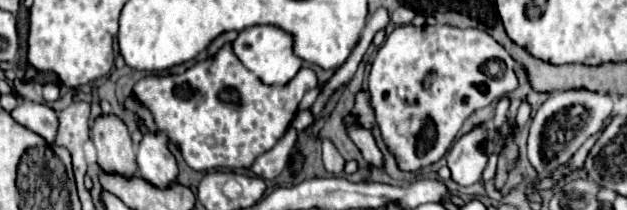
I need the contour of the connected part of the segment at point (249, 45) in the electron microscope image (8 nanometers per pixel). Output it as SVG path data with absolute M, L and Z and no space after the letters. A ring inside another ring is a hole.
M249 27L241 31L233 41L233 53L251 73L269 85L287 83L301 67L301 59L293 55L293 39L285 31L277 31L277 27Z

